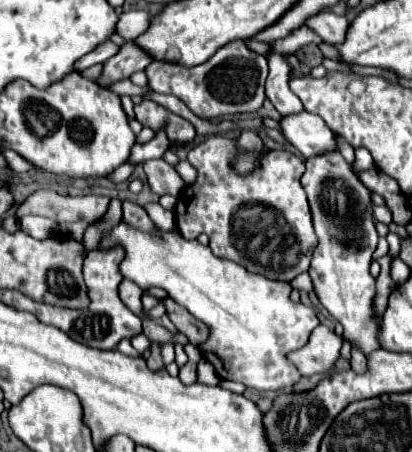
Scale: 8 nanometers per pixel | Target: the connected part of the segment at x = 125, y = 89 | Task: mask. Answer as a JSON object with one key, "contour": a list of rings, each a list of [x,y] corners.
{"contour":[[[120,81],[120,83],[112,85],[112,87],[110,87],[110,91],[118,93],[118,95],[145,95],[151,91],[151,88],[148,85],[143,88],[136,87],[136,85],[132,85],[130,81]]]}

